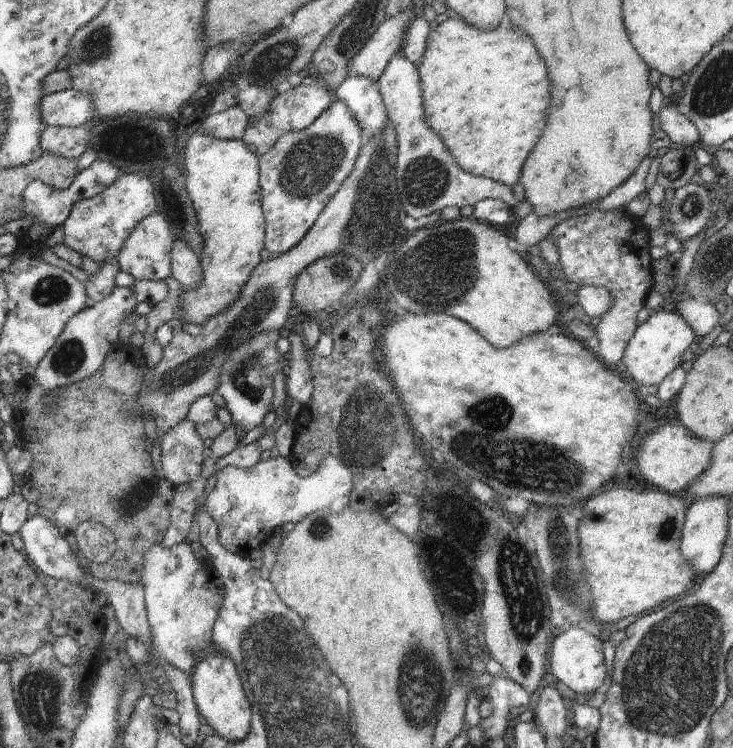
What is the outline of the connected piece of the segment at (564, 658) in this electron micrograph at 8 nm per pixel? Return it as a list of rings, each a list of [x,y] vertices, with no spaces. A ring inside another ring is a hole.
[[[573,627],[568,632],[562,632],[550,641],[547,667],[558,681],[566,684],[566,687],[582,700],[592,696],[606,678],[603,638],[596,638],[584,630]]]

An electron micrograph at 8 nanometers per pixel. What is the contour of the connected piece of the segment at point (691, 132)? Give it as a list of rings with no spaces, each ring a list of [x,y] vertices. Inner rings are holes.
[[[663,105],[657,116],[661,130],[666,133],[672,143],[690,148],[700,145],[701,137],[696,126],[685,118],[675,106]]]

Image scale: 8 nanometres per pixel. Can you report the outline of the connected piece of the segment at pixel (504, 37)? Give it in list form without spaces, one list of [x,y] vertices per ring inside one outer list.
[[[460,16],[448,18],[429,33],[417,70],[422,84],[426,124],[444,140],[456,164],[474,176],[482,176],[509,188],[520,182],[526,158],[546,126],[550,102],[548,72],[532,40],[505,22],[496,28],[480,30]]]

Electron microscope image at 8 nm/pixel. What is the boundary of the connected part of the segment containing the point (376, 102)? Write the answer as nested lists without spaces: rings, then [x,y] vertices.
[[[349,75],[340,86],[336,88],[334,97],[350,108],[356,122],[362,126],[364,137],[378,136],[389,117],[384,108],[384,102],[378,92],[377,82],[372,82],[364,76]]]

